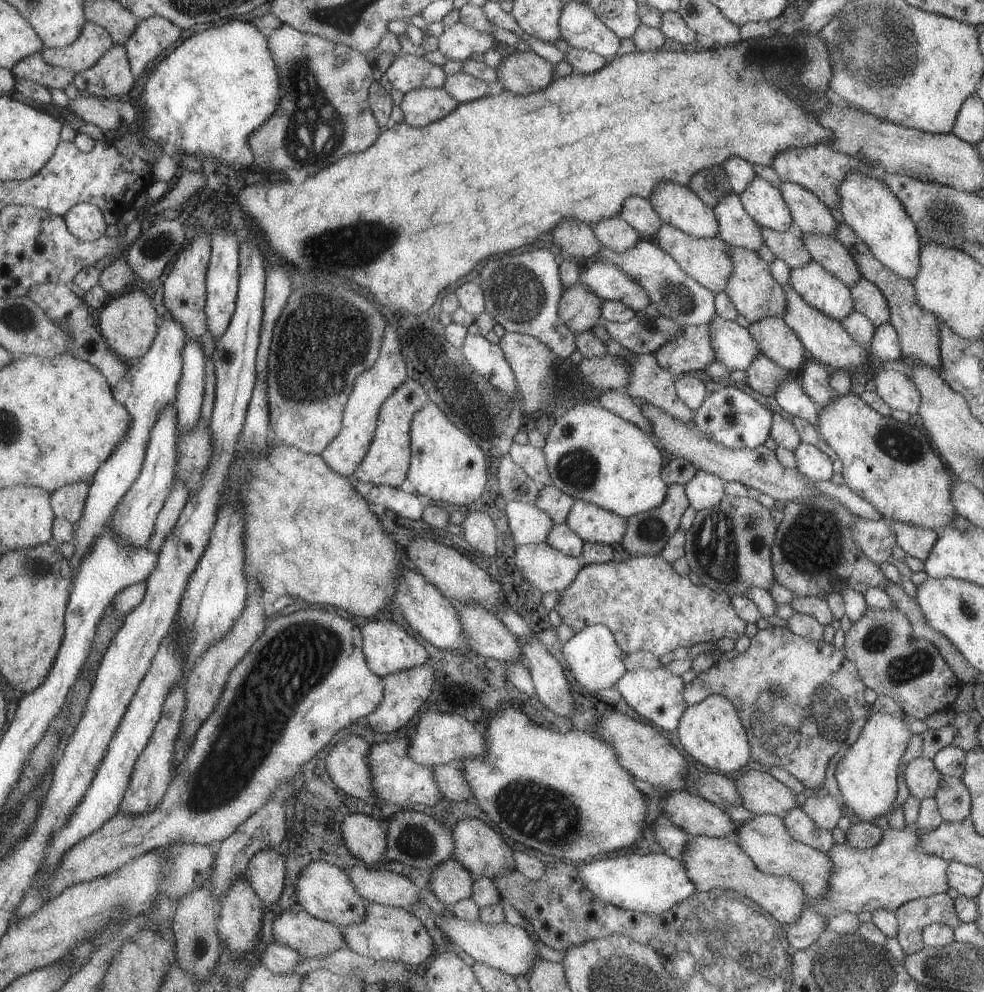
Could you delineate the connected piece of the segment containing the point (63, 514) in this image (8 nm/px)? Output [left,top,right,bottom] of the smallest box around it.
[52,481,91,524]

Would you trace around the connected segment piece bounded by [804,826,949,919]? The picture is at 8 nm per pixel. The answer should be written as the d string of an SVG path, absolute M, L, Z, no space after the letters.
M910 826L902 830L883 830L877 844L865 850L833 842L824 852L832 864L828 876L830 891L818 899L805 897L805 907L827 919L842 912L856 915L863 911L872 913L877 909L891 912L913 899L945 893L949 887L946 879L949 863L942 858L917 852L914 848L916 842L916 834Z

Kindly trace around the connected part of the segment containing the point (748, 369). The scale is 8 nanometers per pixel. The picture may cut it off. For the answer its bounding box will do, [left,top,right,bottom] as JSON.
[744,353,789,396]

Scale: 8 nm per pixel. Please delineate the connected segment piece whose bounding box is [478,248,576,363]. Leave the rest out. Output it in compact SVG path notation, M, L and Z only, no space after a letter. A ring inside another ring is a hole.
M535 248L530 252L515 254L515 256L495 256L487 260L487 264L481 268L479 283L484 293L484 311L492 317L495 323L502 326L505 332L519 333L535 337L541 344L544 344L557 357L567 363L567 357L576 350L575 335L561 322L557 314L557 301L562 293L558 265L553 251L542 248Z

